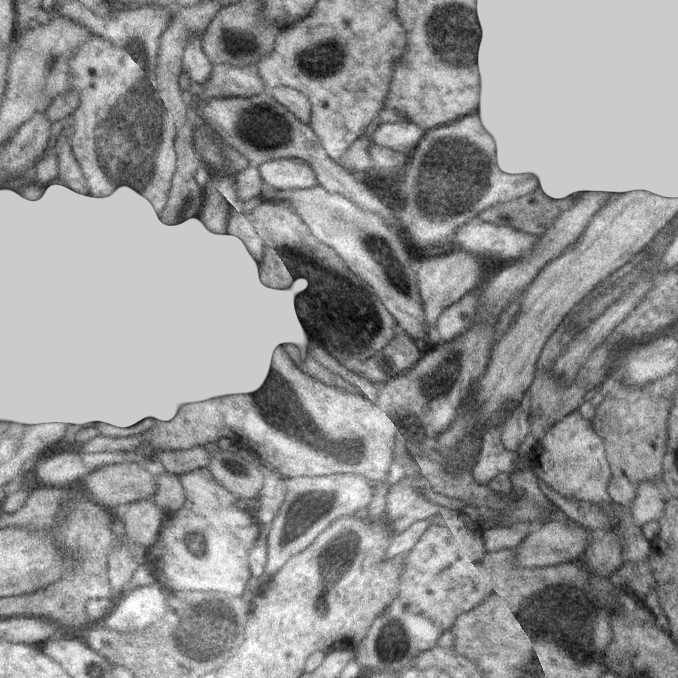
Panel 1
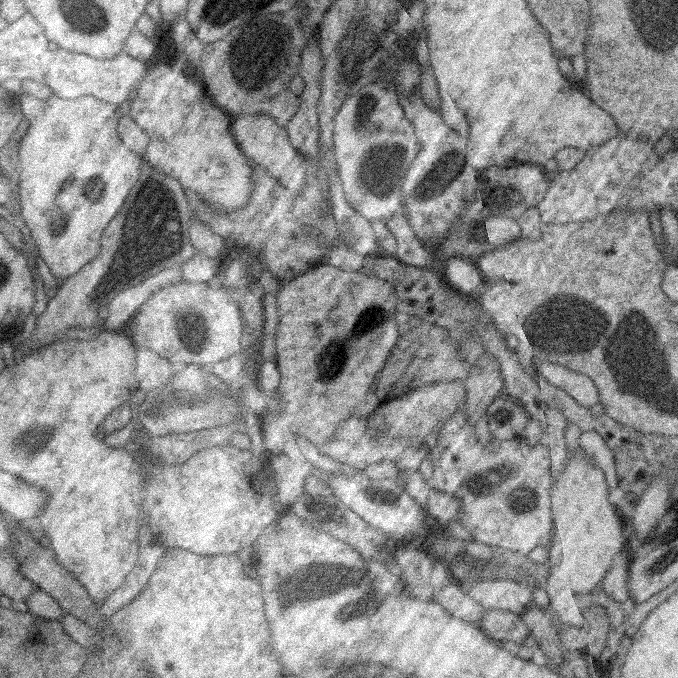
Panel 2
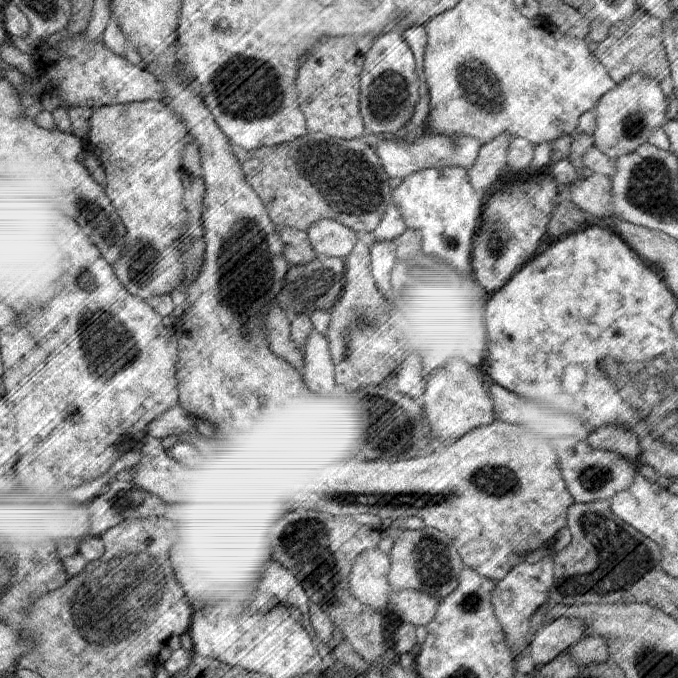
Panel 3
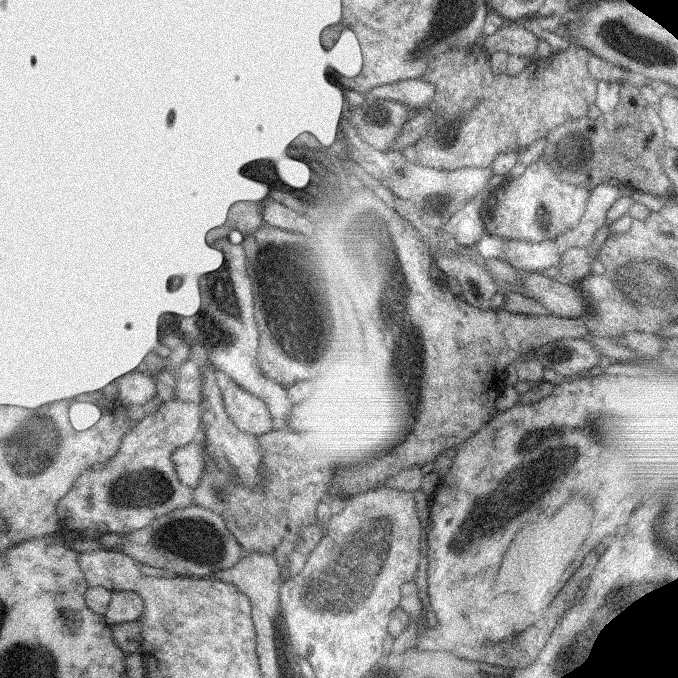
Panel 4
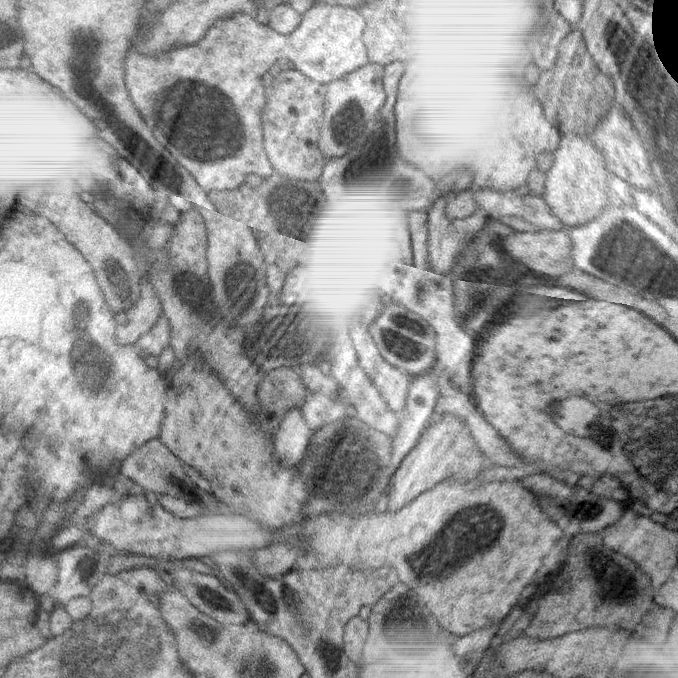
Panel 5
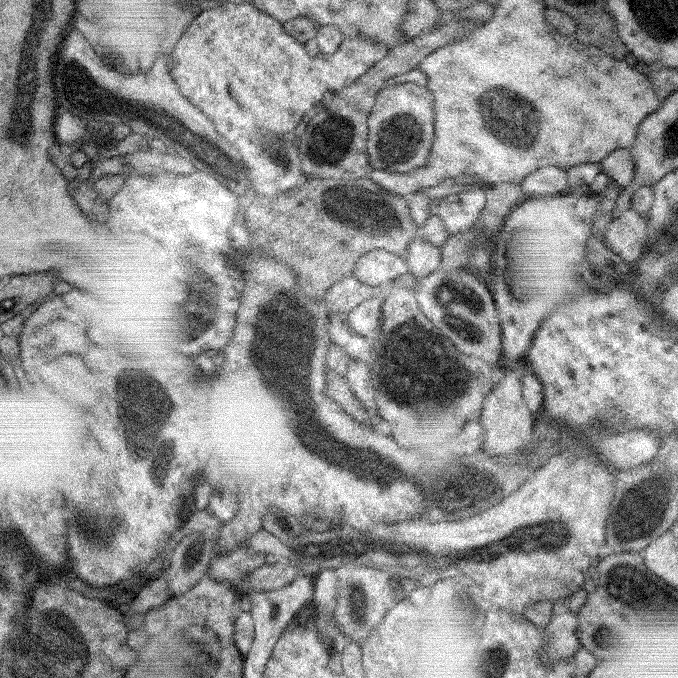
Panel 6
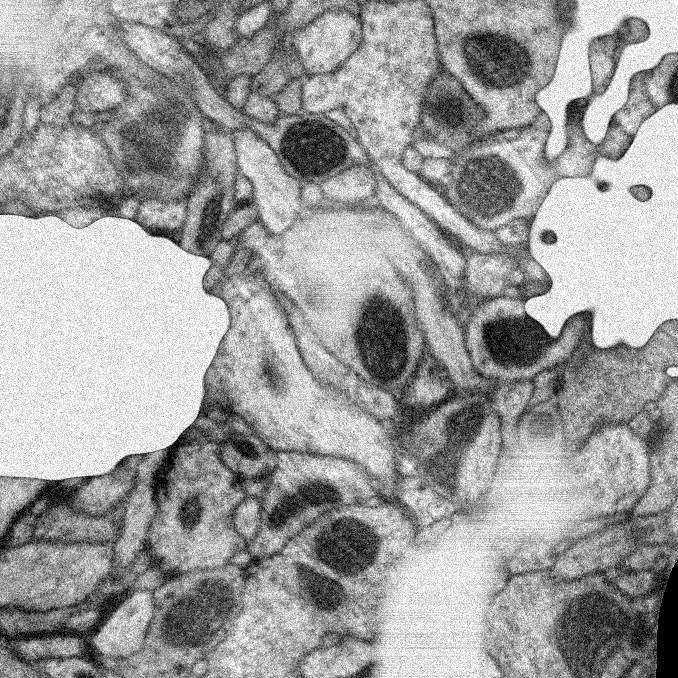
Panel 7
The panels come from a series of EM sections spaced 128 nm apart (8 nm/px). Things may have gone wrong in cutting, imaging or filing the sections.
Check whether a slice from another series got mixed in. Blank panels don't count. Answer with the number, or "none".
none

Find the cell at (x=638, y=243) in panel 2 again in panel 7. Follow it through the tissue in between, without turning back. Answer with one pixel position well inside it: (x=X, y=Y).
(x=362, y=576)

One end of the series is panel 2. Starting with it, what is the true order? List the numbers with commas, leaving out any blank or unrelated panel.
2, 7, 1, 4, 6, 3, 5

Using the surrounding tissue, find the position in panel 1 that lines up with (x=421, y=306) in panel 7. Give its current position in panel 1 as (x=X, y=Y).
(x=385, y=290)

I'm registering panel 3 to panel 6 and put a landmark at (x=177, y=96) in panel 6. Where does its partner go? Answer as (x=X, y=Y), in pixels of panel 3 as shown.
(x=151, y=20)

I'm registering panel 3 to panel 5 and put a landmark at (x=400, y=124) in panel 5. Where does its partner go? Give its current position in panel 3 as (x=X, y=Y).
(x=439, y=83)

